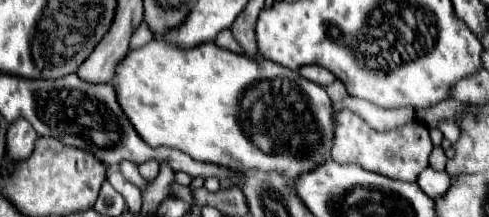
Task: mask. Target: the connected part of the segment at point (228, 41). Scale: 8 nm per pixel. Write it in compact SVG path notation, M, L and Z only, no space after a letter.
M229 30L221 32L221 34L215 38L215 44L221 46L221 48L227 48L227 50L233 50L233 52L237 52L237 54L245 54L245 50L237 44L237 40L233 40L233 34L231 34Z

